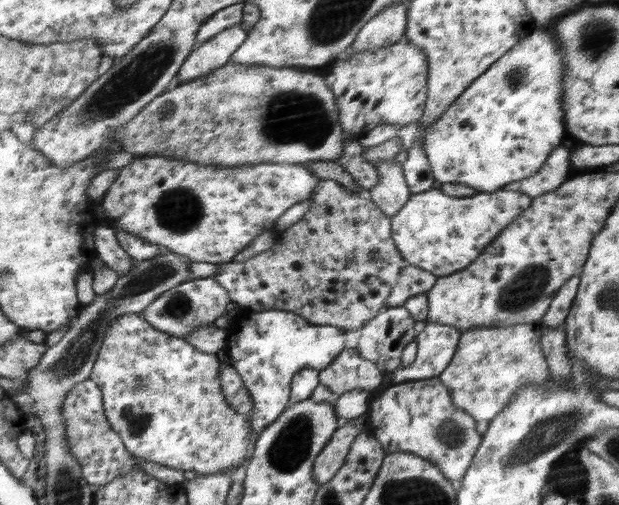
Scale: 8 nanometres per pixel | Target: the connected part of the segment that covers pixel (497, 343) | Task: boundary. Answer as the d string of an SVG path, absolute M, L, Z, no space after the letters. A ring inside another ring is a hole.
M535 324L467 329L467 331L461 332L458 351L455 352L450 365L447 365L445 371L438 378L453 396L455 406L463 409L464 413L469 414L474 421L491 423L503 413L503 409L509 405L513 393L519 387L547 383L549 369L547 369L545 355L541 351L543 351L541 349L541 331L539 331L538 325Z

